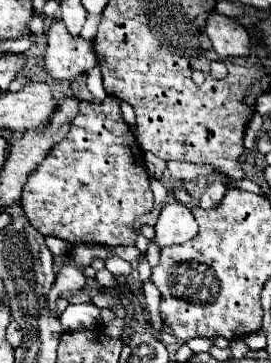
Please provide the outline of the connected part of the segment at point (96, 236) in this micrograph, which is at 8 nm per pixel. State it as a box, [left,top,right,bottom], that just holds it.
[23,96,153,246]

